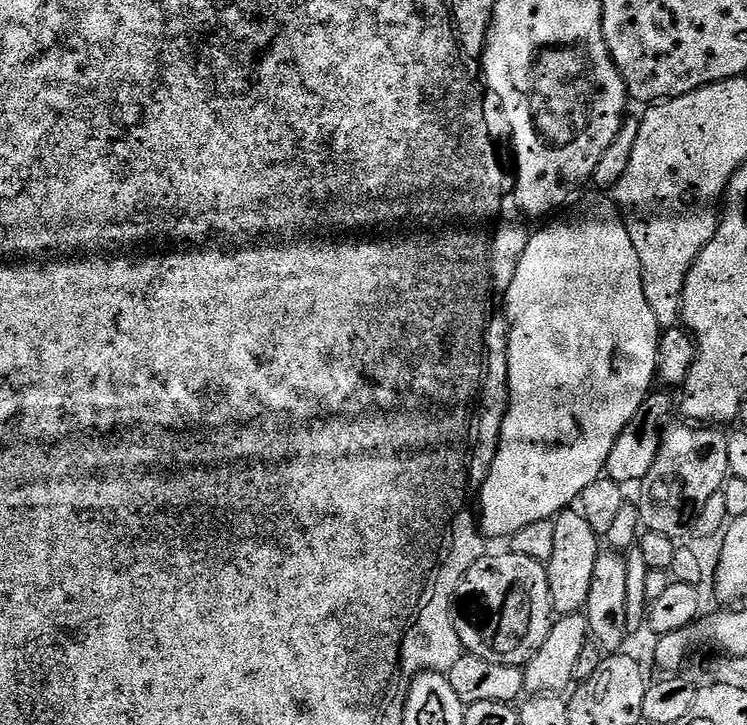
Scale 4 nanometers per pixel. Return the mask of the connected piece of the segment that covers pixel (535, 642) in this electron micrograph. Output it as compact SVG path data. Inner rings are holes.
M510 550L485 554L460 579L452 598L452 617L467 655L515 668L527 665L554 623L547 567Z

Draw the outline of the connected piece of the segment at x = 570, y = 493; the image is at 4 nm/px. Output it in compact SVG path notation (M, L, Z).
M596 195L600 196L586 197L569 216L564 216L561 220L549 219L545 228L529 235L516 263L510 290L504 296L504 314L508 321L508 409L502 422L500 445L494 454L494 462L478 493L478 523L480 531L488 538L511 538L515 532L522 530L522 526L553 519L559 512L575 505L582 490L586 490L590 482L601 479L606 458L610 458L610 450L614 450L618 434L622 434L630 418L638 414L638 406L642 406L654 388L656 348L660 345L662 329L658 318L654 318L654 310L650 310L650 302L646 302L646 290L642 286L642 262L638 262L638 250L634 250L634 242L630 242L630 234L615 199L608 197L607 200L604 197L607 195Z

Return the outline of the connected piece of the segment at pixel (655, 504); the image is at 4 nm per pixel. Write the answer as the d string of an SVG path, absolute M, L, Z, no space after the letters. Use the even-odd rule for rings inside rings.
M692 422L669 423L660 438L658 458L650 474L639 481L640 520L649 532L680 538L684 528L693 527L696 516L706 506L710 494L720 491L730 471L727 462L729 437L716 426L697 426Z

